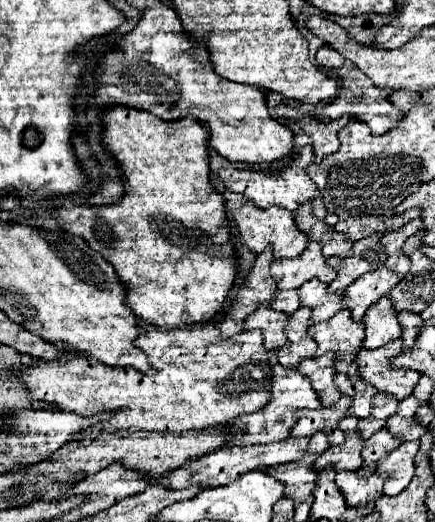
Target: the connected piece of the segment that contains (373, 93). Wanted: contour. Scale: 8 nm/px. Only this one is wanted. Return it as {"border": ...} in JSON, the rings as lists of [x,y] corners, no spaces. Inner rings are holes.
{"border":[[[352,69],[348,77],[342,79],[342,85],[338,87],[338,93],[334,97],[334,101],[330,101],[326,107],[312,111],[312,117],[320,119],[320,121],[328,121],[328,119],[338,119],[342,115],[348,115],[356,121],[364,121],[374,135],[384,135],[386,131],[390,131],[394,125],[398,125],[398,121],[404,117],[402,113],[398,113],[398,109],[394,105],[390,105],[388,93],[384,89],[378,89],[374,85],[370,85],[370,79],[364,77],[364,73],[360,69]]]}

